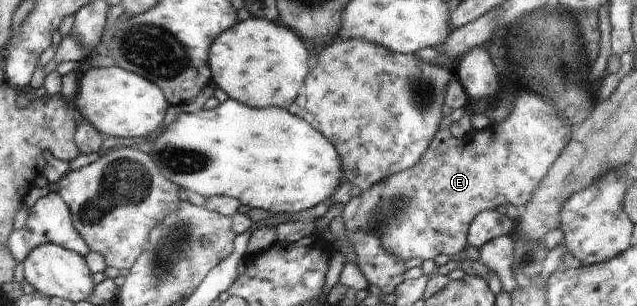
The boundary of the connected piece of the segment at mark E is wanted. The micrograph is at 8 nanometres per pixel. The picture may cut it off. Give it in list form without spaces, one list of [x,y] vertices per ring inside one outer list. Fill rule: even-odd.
[[[454,75],[451,81],[449,81],[449,85],[447,85],[447,91],[445,91],[443,105],[443,117],[445,120],[440,124],[437,133],[435,133],[435,137],[431,140],[429,147],[427,147],[425,153],[421,156],[421,159],[417,161],[414,167],[405,169],[405,171],[399,173],[393,173],[393,175],[371,185],[367,191],[361,191],[360,195],[352,196],[350,201],[346,203],[345,210],[342,212],[343,221],[345,221],[345,229],[348,232],[357,233],[357,231],[361,231],[361,233],[363,233],[363,231],[365,231],[365,233],[367,233],[367,231],[369,231],[369,233],[371,233],[371,231],[373,231],[373,233],[377,233],[377,237],[381,239],[381,245],[383,245],[383,249],[385,249],[387,253],[393,253],[395,257],[401,257],[401,259],[404,260],[412,259],[413,257],[419,258],[422,261],[425,261],[426,259],[434,260],[437,255],[453,255],[456,258],[460,258],[463,256],[465,246],[468,245],[467,232],[469,224],[475,219],[475,216],[478,213],[485,210],[499,209],[500,206],[504,205],[515,205],[515,207],[522,209],[531,201],[535,189],[539,187],[539,183],[541,183],[543,177],[546,176],[551,164],[559,157],[559,154],[565,149],[567,143],[569,143],[572,136],[572,129],[569,129],[567,125],[561,123],[561,119],[559,119],[559,115],[553,111],[553,107],[546,101],[543,101],[541,97],[535,96],[534,93],[533,95],[521,93],[517,96],[517,99],[513,101],[513,107],[503,123],[496,123],[494,125],[489,124],[483,131],[471,130],[463,138],[455,138],[451,135],[449,129],[451,122],[448,120],[448,116],[454,109],[464,106],[467,101],[468,95],[465,93],[465,89],[463,89],[458,78]]]

